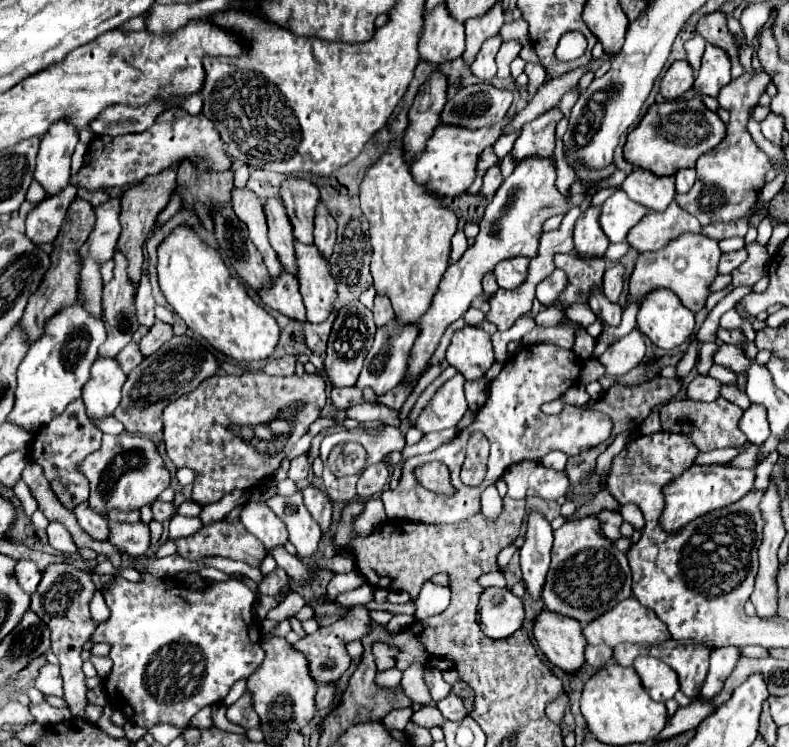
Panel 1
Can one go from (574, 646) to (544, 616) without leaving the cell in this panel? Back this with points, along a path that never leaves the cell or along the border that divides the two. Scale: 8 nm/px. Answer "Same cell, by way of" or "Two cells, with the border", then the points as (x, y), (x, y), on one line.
Same cell, by way of (575, 639)

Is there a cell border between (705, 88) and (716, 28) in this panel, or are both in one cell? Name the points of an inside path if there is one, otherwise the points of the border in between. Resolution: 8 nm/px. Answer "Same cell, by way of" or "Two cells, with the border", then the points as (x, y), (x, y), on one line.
Two cells, with the border (707, 43), (712, 44), (712, 46), (718, 46), (718, 48), (721, 48), (729, 56), (731, 62), (731, 80)

